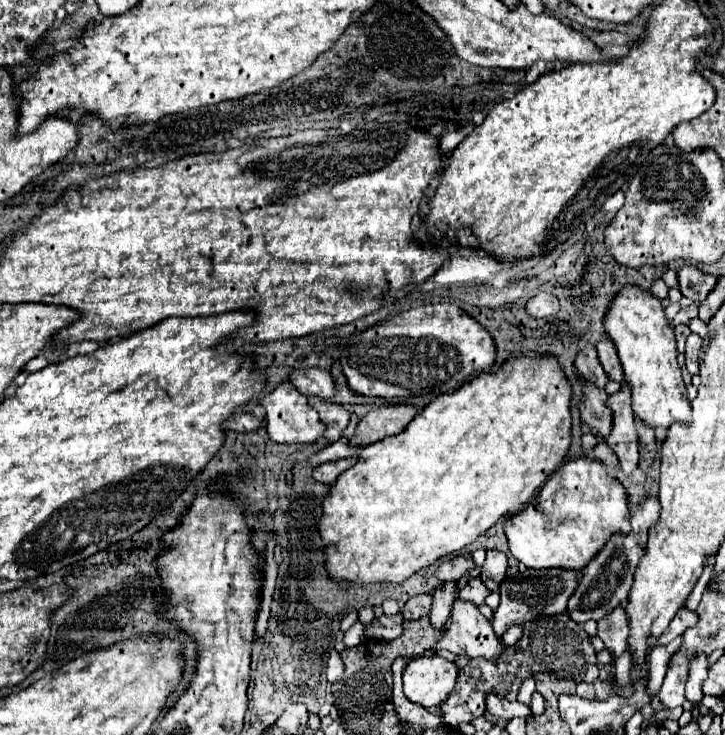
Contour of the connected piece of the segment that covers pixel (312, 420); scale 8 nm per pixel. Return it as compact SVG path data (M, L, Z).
M292 383L278 385L270 395L260 399L260 403L266 407L266 431L276 443L314 443L326 431L316 411L308 407L308 399Z

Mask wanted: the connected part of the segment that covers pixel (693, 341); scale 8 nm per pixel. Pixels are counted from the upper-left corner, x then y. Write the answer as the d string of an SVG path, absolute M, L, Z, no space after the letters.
M690 335L686 341L686 367L690 375L698 375L698 351L700 351L702 339L698 335Z

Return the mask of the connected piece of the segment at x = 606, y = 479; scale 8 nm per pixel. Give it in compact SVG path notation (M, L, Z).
M574 459L564 463L540 489L536 499L520 513L506 521L506 537L510 553L530 569L568 569L582 571L610 541L614 535L628 535L630 531L630 507L624 485L604 471L600 461Z

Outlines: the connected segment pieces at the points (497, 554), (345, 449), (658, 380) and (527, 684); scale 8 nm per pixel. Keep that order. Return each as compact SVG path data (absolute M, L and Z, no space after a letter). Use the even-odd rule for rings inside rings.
M492 549L492 551L488 551L488 555L486 555L486 561L484 561L484 565L482 565L480 577L482 577L484 585L486 585L490 591L494 591L494 589L498 589L498 585L500 585L502 579L506 577L506 569L508 569L508 559L506 559L506 555L504 555L502 551Z
M342 437L342 439L338 439L336 443L332 443L332 445L328 445L328 447L322 447L318 453L314 453L312 457L310 457L310 461L312 461L312 465L316 467L316 465L320 465L320 463L324 463L324 461L334 461L334 459L340 459L340 457L350 457L350 455L356 455L360 451L360 447L356 447L356 445L348 445L348 437Z
M628 285L610 305L610 311L604 317L604 327L608 337L616 343L624 367L624 381L632 387L634 415L654 429L668 429L672 423L688 425L692 421L690 401L678 365L676 337L666 321L662 303L652 293Z
M530 677L530 679L526 679L524 683L522 683L522 687L520 687L520 691L518 691L518 701L520 703L530 703L530 697L532 697L532 693L536 691L536 687L534 687L534 679Z

